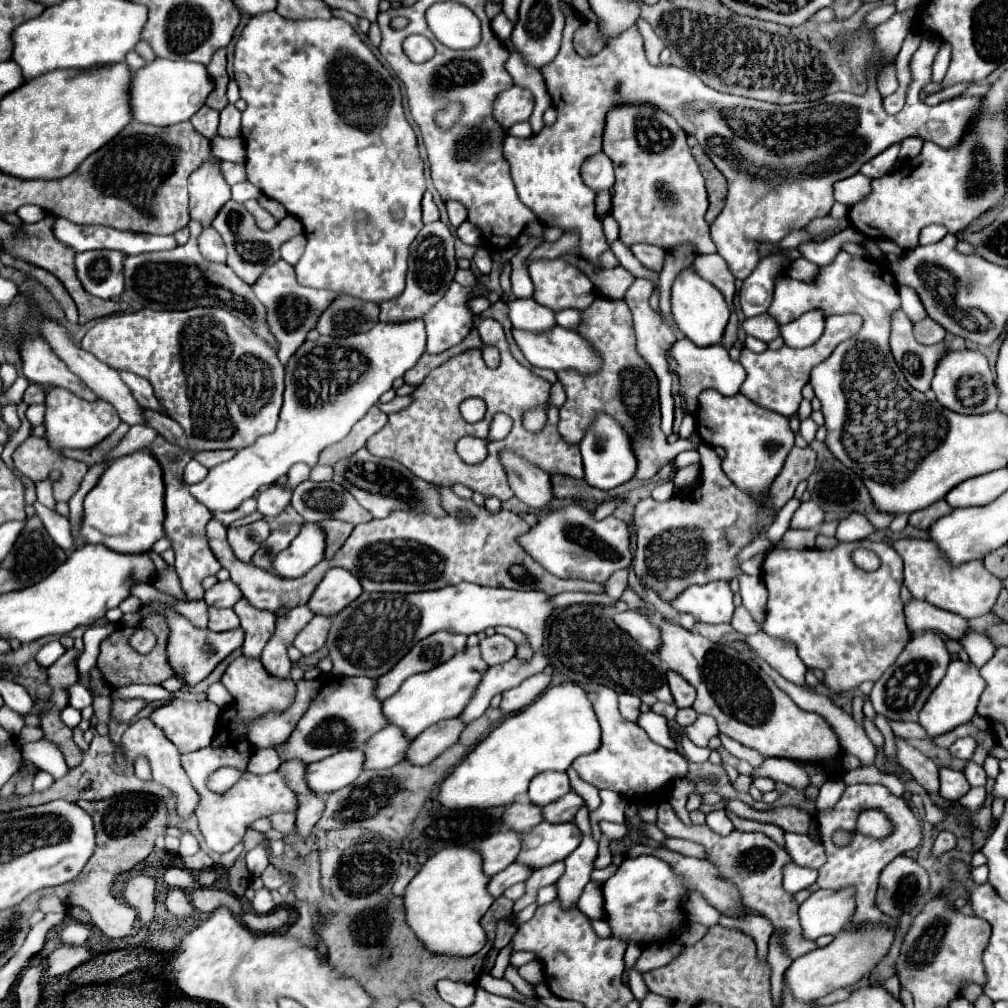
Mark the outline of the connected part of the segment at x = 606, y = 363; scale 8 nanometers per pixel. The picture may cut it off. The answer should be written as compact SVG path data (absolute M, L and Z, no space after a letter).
M595 298L595 302L583 310L583 324L577 332L591 340L591 344L599 350L603 356L603 366L595 376L579 376L577 372L557 374L567 392L567 400L559 408L559 433L566 442L579 445L595 418L599 414L609 414L623 426L631 440L631 448L637 458L637 470L633 478L637 480L653 478L665 464L673 462L679 452L697 448L687 440L679 440L675 444L667 442L667 436L661 430L657 380L635 350L633 318L623 300Z

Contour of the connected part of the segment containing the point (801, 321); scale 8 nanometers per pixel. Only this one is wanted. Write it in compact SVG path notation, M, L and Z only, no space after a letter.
M809 310L797 320L781 326L781 336L787 346L807 348L815 344L825 328L825 314L821 310Z

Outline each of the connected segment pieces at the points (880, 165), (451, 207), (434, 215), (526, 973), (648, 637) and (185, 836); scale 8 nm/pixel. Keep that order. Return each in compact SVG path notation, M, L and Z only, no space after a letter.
M893 144L891 148L887 148L887 150L881 152L879 156L875 156L873 160L865 162L859 172L861 172L863 176L867 174L869 178L876 179L879 178L879 176L889 174L889 172L893 170L893 166L895 166L897 160L899 160L899 144Z
M447 202L447 214L449 214L449 222L457 228L461 222L467 220L467 210L463 204L459 202Z
M425 192L425 196L423 196L423 222L427 224L427 222L435 222L435 220L439 220L439 210L437 210L431 194Z
M533 960L533 962L527 962L519 968L519 976L531 984L537 984L537 982L543 982L543 966Z
M627 610L627 612L613 612L611 620L623 630L627 632L639 646L657 652L659 644L661 644L661 636L659 630L647 620L647 616L639 610Z
M181 830L181 848L179 848L179 854L195 854L195 838L187 832L187 830Z

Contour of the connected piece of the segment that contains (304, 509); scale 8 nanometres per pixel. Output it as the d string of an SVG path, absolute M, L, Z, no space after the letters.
M301 482L297 490L293 490L291 506L305 518L305 522L335 518L349 524L363 524L373 520L351 492L335 482Z

